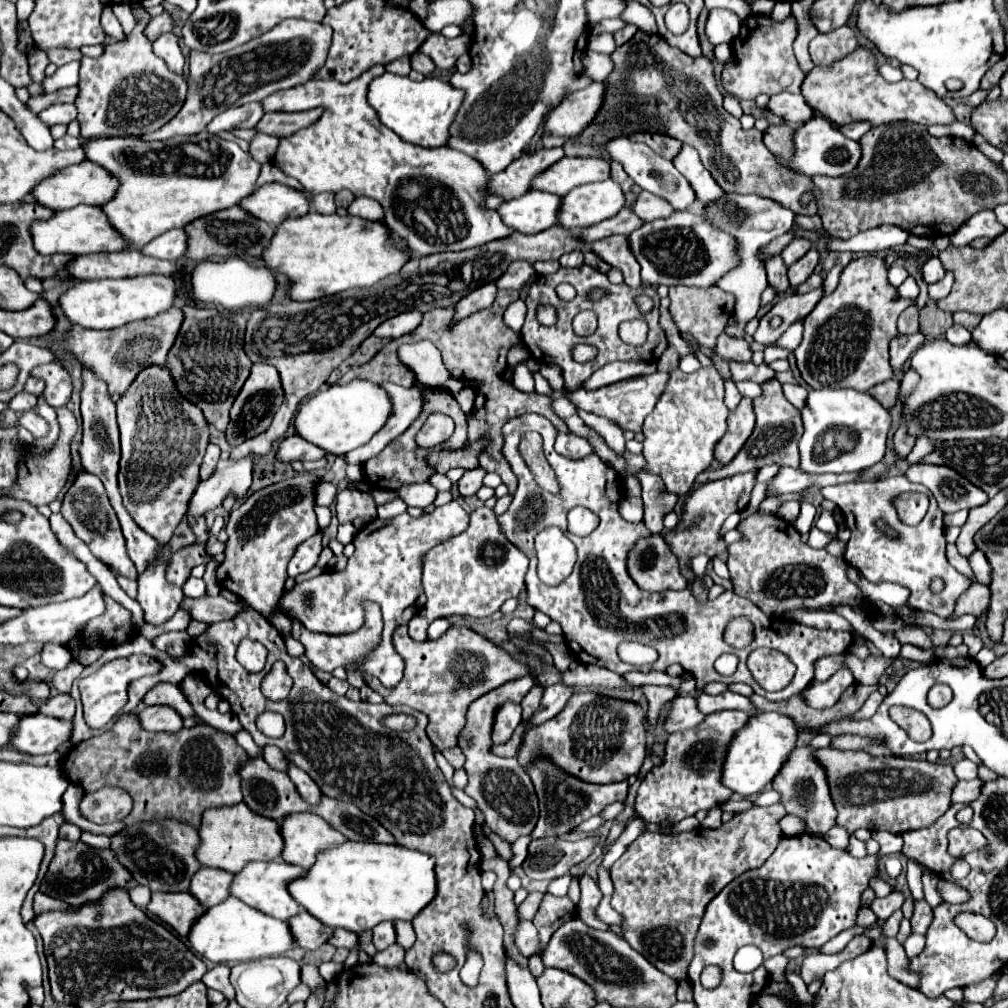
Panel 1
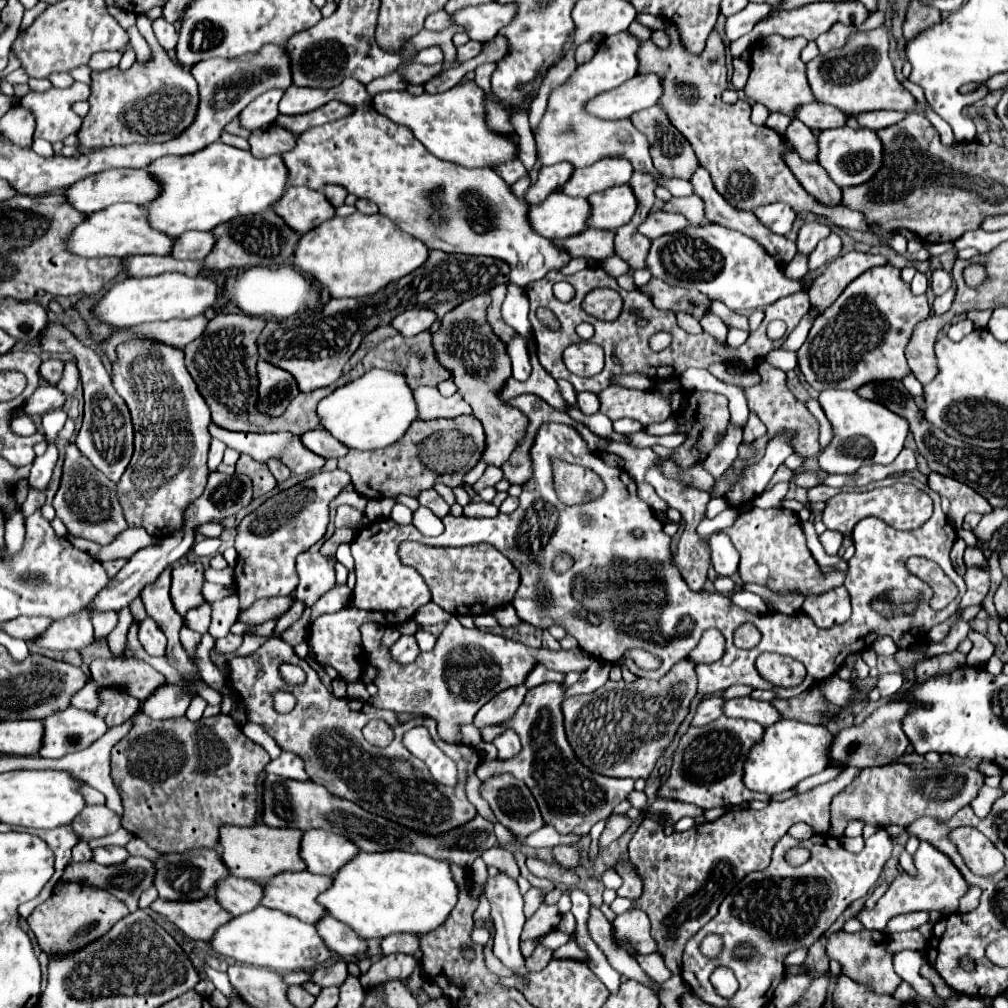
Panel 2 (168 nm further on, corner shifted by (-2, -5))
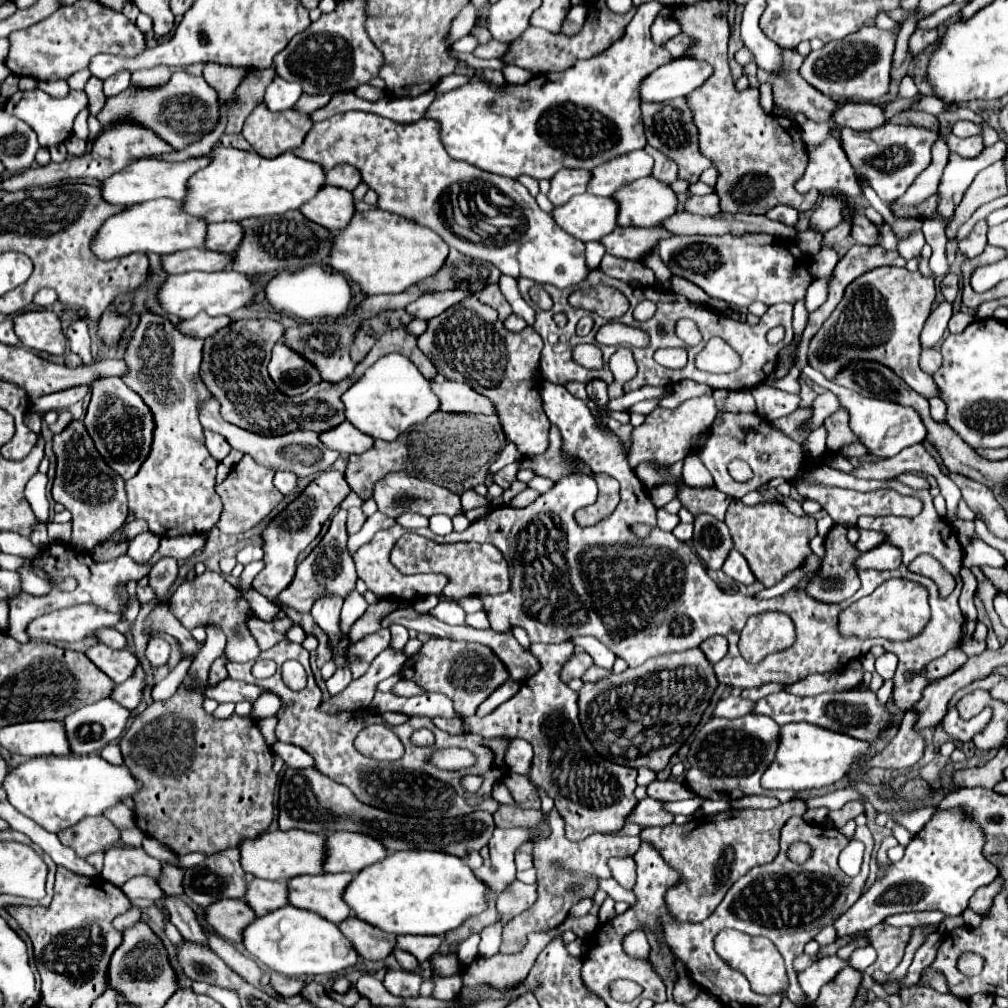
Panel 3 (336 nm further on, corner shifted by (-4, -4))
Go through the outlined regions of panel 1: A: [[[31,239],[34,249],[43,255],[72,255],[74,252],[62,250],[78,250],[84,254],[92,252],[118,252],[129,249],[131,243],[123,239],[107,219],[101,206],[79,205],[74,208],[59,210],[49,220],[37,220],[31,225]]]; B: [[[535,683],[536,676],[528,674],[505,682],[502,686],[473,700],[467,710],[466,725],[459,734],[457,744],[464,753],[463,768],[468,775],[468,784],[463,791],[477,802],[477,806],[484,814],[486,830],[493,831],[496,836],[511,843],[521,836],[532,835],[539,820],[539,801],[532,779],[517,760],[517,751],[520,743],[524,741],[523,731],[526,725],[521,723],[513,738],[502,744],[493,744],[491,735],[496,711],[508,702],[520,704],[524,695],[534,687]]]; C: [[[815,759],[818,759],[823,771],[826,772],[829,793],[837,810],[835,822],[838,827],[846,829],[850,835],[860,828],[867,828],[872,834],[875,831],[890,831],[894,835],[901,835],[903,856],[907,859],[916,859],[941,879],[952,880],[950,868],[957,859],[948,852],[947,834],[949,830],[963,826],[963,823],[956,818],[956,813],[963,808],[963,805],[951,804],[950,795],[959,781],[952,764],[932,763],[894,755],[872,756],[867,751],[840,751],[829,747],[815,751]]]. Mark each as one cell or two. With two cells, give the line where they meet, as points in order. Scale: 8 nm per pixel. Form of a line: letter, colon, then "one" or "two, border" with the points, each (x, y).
A: one
B: two, border (493, 744), (490, 750), (495, 755), (516, 757)
C: two, border (951, 804), (930, 825), (909, 829), (900, 834)

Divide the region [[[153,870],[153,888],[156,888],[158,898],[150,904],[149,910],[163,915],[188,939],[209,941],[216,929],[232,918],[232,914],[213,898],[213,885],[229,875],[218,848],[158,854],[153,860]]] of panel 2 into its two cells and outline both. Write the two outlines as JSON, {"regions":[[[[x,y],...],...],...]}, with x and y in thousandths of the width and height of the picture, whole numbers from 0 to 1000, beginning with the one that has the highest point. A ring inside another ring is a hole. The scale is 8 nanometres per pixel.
{"regions":[[[[198,841],[157,847],[152,853],[152,881],[160,892],[195,893],[211,889],[211,878],[227,868],[216,841]]],[[[157,889],[149,897],[148,903],[162,908],[187,932],[197,935],[207,934],[214,922],[230,911],[230,907],[223,904],[211,889],[176,894],[160,892]]]]}

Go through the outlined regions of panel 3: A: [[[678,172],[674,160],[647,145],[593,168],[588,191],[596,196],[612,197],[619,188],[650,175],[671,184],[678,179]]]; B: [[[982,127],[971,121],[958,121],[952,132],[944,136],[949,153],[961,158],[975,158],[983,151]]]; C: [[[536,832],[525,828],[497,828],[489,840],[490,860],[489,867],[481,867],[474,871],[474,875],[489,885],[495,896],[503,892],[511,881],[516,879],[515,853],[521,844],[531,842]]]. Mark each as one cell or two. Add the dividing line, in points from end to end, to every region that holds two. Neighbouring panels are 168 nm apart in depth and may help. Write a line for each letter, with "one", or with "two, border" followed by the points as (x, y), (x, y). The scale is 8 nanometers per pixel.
A: two, border (643, 148), (653, 159), (652, 174)
B: two, border (952, 133), (959, 136), (980, 134)
C: one

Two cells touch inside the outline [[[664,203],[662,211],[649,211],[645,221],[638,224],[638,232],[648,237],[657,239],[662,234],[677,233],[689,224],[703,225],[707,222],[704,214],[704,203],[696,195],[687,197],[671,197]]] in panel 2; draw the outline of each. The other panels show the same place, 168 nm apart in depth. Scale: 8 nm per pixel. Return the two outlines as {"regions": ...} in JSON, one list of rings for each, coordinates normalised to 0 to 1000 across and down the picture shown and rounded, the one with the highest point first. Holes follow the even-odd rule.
{"regions":[[[[682,193],[682,195],[666,195],[659,201],[657,209],[660,211],[670,211],[678,214],[684,219],[684,222],[697,223],[701,220],[698,212],[698,201],[690,193]]],[[[644,209],[640,219],[633,222],[632,228],[647,238],[656,235],[657,232],[672,231],[680,224],[684,224],[684,219],[674,212]]]]}

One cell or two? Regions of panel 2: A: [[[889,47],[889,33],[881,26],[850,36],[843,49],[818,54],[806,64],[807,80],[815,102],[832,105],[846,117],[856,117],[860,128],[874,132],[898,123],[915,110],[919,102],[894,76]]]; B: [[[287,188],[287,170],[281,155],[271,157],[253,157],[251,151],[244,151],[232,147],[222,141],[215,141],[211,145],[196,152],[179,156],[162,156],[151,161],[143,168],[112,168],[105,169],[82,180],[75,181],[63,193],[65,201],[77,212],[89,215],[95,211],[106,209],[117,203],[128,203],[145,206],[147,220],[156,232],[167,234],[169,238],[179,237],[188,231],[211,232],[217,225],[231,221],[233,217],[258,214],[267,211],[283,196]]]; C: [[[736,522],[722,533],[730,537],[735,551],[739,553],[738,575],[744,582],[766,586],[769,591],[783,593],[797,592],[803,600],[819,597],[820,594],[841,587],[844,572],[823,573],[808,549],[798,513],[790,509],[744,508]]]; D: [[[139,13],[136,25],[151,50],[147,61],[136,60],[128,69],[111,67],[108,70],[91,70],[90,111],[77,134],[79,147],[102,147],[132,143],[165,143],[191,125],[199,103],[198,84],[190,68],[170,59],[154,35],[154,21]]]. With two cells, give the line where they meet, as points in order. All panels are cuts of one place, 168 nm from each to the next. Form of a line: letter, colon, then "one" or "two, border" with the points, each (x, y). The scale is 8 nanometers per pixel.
A: two, border (906, 113), (902, 111), (876, 110), (861, 112), (856, 117)
B: two, border (145, 169), (160, 186), (158, 194), (145, 206)
C: one
D: one

